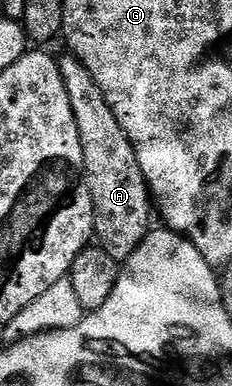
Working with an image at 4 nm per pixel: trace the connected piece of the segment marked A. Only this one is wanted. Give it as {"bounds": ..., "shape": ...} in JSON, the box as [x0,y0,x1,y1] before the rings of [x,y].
{"bounds":[58,56,152,264],"shape":[[[73,56],[63,57],[58,67],[64,76],[64,88],[68,88],[68,100],[72,100],[72,112],[76,116],[76,128],[84,148],[86,180],[90,183],[94,201],[94,233],[108,256],[122,264],[132,256],[132,252],[136,252],[152,229],[150,187],[146,185],[146,177],[124,128],[120,128],[108,100],[88,68]]]}

